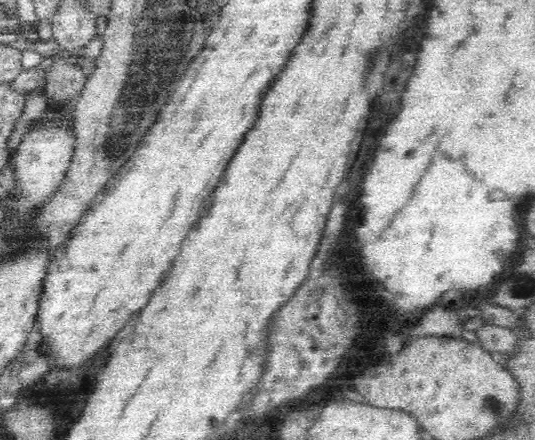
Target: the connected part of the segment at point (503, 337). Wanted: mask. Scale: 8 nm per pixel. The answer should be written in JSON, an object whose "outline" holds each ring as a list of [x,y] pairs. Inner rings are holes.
{"outline":[[[482,320],[476,321],[471,328],[477,333],[477,343],[481,344],[485,351],[491,351],[497,363],[503,363],[503,357],[511,353],[512,346],[515,345],[515,337],[518,335],[512,328],[501,327]]]}

